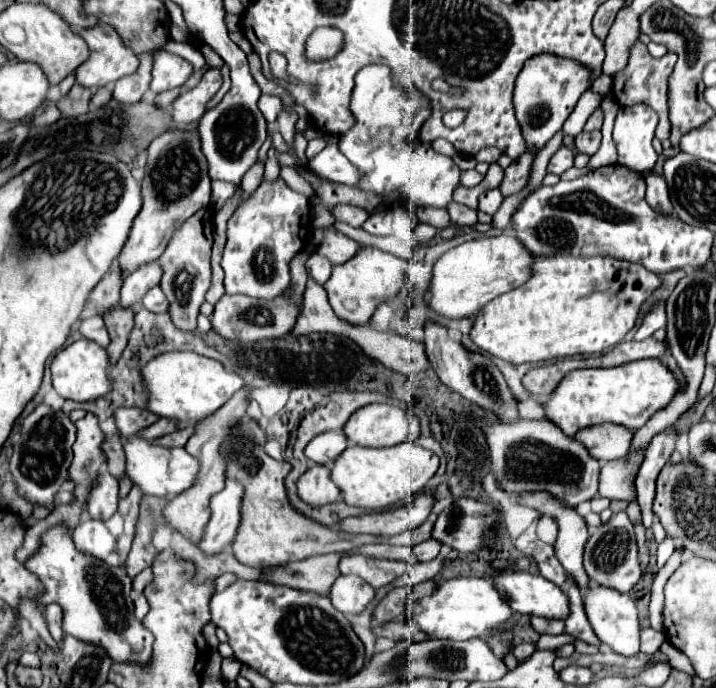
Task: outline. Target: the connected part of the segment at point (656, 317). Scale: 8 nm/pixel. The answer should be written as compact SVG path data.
M660 303L660 305L656 305L656 307L644 317L644 323L642 323L642 327L636 331L634 339L636 339L636 341L644 341L644 339L652 337L652 333L658 331L660 327L664 327L664 325L666 325L666 311L664 311L664 303Z

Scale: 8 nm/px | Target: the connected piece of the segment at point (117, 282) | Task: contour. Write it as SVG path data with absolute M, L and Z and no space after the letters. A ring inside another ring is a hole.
M114 263L110 271L104 275L104 279L90 293L90 297L96 301L98 315L106 313L106 309L114 307L120 301L120 287L122 287L122 271Z

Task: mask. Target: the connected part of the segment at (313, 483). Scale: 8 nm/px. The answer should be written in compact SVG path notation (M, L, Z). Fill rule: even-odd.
M312 465L300 479L298 479L298 495L306 503L320 507L326 503L334 503L340 499L342 491L332 483L330 469L322 465Z

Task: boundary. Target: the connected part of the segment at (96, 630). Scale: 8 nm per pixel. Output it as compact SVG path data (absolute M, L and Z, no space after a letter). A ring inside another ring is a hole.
M66 523L52 525L44 535L38 551L24 563L30 573L42 583L42 593L36 595L40 605L58 603L64 610L64 633L102 645L114 661L146 663L152 651L152 635L134 619L134 603L130 599L132 579L124 569L110 569L106 561L92 555L82 555L72 543L72 531Z

